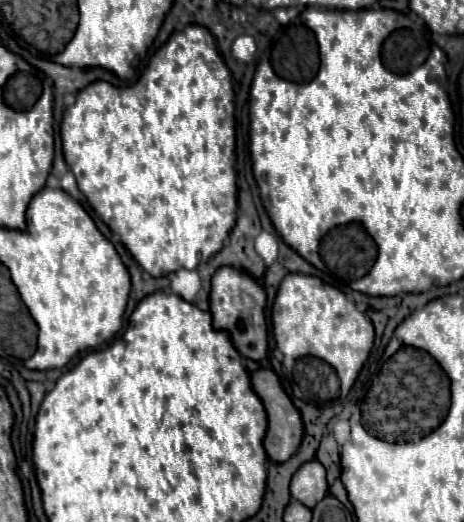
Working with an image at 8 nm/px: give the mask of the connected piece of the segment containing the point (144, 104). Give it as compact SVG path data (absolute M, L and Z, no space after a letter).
M187 25L183 31L175 31L171 37L169 37L169 41L167 41L159 51L156 51L155 54L151 57L149 61L149 67L141 73L138 81L128 86L116 87L115 85L111 85L111 83L107 83L107 81L95 81L95 83L91 83L91 85L87 85L85 89L81 89L79 93L77 93L77 101L73 103L73 105L69 105L67 109L65 109L65 115L63 115L63 121L61 121L61 139L63 139L63 155L65 155L65 161L67 161L67 165L71 167L71 171L73 171L73 175L75 175L75 179L77 179L77 185L79 185L79 189L83 191L83 195L89 199L89 203L91 203L91 207L101 215L101 219L109 225L109 229L111 231L115 231L115 233L119 233L119 237L121 237L121 241L125 243L125 247L127 247L127 251L139 261L139 265L149 273L149 275L153 275L153 277L161 277L161 275L169 275L169 273L173 273L173 271L179 271L179 269L197 269L197 267L201 267L201 265L205 265L207 263L207 259L211 257L211 255L215 255L221 247L223 247L223 241L225 241L225 237L229 235L229 231L233 229L233 225L235 225L235 211L237 211L237 175L235 175L235 135L236 135L236 121L235 115L233 115L233 111L235 111L235 103L233 103L233 87L231 87L231 73L229 73L229 69L227 69L227 65L225 65L225 61L221 59L221 55L219 55L219 51L217 51L217 45L215 45L215 39L213 39L213 35L209 33L209 29L207 27L203 27L203 25Z

